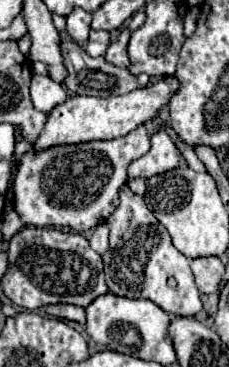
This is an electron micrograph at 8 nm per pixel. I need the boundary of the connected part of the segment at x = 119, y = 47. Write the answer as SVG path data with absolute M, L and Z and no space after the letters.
M125 27L125 29L121 31L119 39L117 39L115 43L111 43L111 45L109 45L109 49L107 49L107 53L105 53L105 59L107 59L111 65L125 67L125 69L131 65L131 61L129 61L129 57L127 57L127 43L129 43L129 35L131 35L131 31Z

